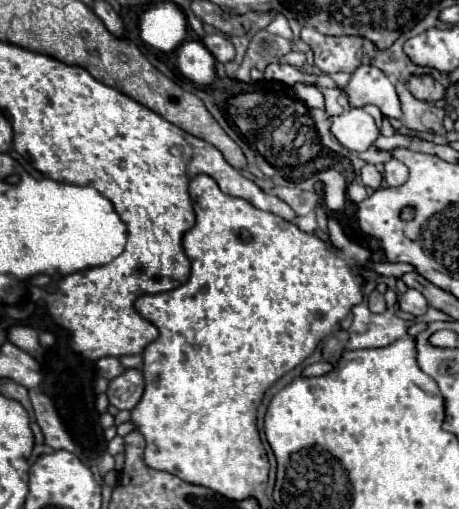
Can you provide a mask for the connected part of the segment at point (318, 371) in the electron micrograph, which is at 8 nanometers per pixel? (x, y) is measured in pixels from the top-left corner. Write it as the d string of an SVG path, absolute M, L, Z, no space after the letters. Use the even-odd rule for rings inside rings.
M315 362L315 364L311 364L311 366L307 366L303 370L303 376L323 376L323 374L327 374L331 370L333 370L333 364L329 364L329 362Z

